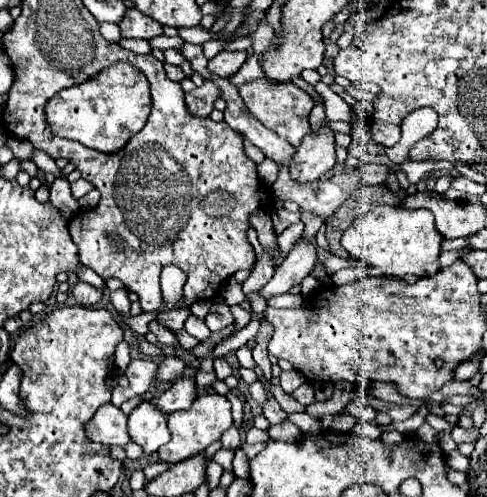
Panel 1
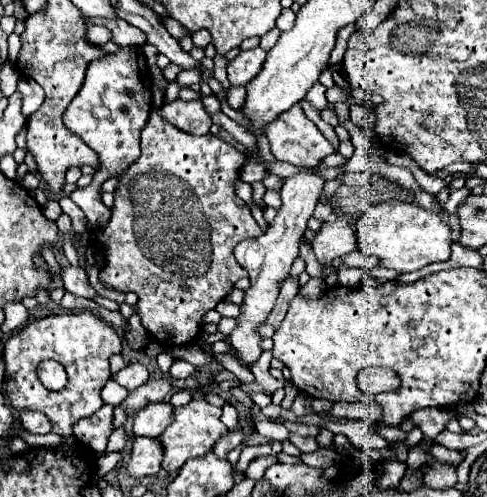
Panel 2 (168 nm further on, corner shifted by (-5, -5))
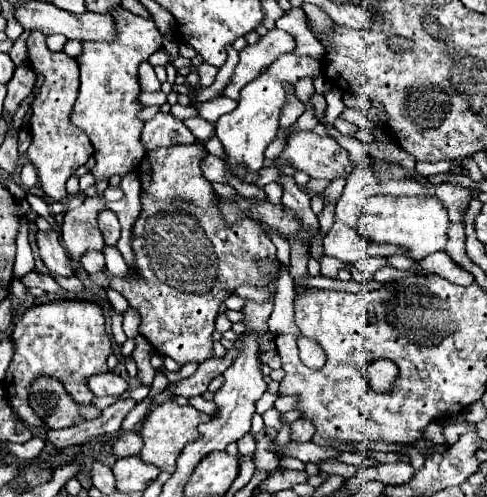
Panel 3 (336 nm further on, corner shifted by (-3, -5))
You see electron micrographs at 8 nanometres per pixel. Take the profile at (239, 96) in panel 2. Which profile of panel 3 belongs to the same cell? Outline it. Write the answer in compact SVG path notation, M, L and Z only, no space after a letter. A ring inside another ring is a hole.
M217 96L217 98L213 98L211 102L199 104L197 110L199 110L199 116L201 116L201 118L209 120L211 124L215 124L215 120L217 120L219 116L231 112L235 106L237 106L235 100L231 100L231 98L227 98L227 96Z

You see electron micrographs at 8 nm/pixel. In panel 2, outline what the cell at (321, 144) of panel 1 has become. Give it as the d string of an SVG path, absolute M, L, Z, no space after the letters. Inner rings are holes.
M301 170L299 174L287 178L287 182L281 188L283 206L277 212L273 224L267 228L267 232L263 236L253 238L253 240L243 240L235 248L235 258L249 272L251 286L245 290L241 312L237 316L237 326L231 332L229 340L231 340L233 348L237 350L237 356L245 368L251 368L263 352L259 346L263 338L259 336L257 330L259 330L259 326L263 326L267 322L267 316L273 310L275 300L279 296L279 284L289 278L291 264L299 256L299 244L307 230L307 220L313 216L315 204L321 196L323 184L325 182L315 174L315 170Z

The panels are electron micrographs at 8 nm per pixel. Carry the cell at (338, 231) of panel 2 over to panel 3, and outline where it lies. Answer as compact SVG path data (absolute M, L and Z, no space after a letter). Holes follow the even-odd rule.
M315 94L311 98L313 106L315 106L315 112L317 112L317 118L319 118L319 123L327 126L329 130L329 135L332 138L335 138L341 147L345 148L348 151L351 160L356 164L353 174L349 176L347 180L347 186L341 194L341 198L337 200L335 204L335 222L329 230L329 234L325 236L323 244L325 244L325 254L327 256L333 256L337 260L343 260L345 264L353 264L357 260L363 260L363 258L371 258L371 256L391 256L391 254L399 254L401 248L395 248L395 244L379 244L379 242L371 242L363 236L359 236L359 230L357 230L357 220L363 212L363 204L367 202L367 198L371 198L373 194L379 194L379 182L375 180L373 176L373 166L371 165L371 158L366 151L366 146L356 139L355 137L346 137L341 135L333 125L327 124L323 118L323 112L325 112L325 96L319 96Z

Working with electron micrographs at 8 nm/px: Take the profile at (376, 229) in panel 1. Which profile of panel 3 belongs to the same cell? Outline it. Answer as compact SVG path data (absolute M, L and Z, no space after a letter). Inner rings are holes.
M377 194L369 198L369 204L359 218L359 234L373 242L395 244L405 250L405 256L411 260L423 260L433 252L441 252L447 246L447 210L435 198L415 198L415 196L389 196Z

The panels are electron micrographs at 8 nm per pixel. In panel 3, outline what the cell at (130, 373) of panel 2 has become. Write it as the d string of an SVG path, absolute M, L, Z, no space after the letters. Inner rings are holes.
M105 372L89 378L89 388L95 392L95 396L121 396L125 390L129 390L129 382L115 372Z

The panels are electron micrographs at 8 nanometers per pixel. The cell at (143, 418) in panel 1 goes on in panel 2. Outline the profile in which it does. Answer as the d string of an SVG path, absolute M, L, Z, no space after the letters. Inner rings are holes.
M141 438L133 440L131 458L127 462L127 474L135 480L155 476L161 470L161 444L157 444L157 438Z

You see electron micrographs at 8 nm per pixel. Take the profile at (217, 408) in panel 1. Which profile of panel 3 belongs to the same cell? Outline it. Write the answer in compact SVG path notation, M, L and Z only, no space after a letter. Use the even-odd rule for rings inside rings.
M165 402L161 406L157 406L149 416L147 420L143 422L141 426L141 436L143 436L143 450L141 450L141 458L145 462L151 462L155 464L159 470L165 470L169 474L175 472L175 460L177 456L183 452L183 448L193 442L195 438L199 438L199 430L197 426L205 420L211 420L209 414L203 414L199 412L197 408L193 408L191 404L187 406L179 406L177 402Z

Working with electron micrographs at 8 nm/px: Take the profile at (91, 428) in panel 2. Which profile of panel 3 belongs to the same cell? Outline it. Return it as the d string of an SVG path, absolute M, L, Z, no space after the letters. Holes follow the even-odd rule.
M39 376L31 384L31 406L33 410L47 420L47 428L71 428L83 420L95 420L99 408L95 406L77 406L65 392L65 388L49 376Z

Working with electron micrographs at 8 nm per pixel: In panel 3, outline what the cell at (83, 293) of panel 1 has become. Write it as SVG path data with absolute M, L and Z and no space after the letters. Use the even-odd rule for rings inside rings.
M55 230L51 232L37 232L37 246L39 246L39 256L49 268L51 274L71 278L73 276L73 266L71 260L59 240L59 234Z

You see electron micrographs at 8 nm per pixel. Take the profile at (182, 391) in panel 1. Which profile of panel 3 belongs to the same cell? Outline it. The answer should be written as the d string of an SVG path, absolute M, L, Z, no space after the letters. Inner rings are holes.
M129 430L129 432L123 432L123 434L113 442L113 454L115 454L117 458L133 456L133 454L139 454L139 452L141 452L141 446L143 446L143 438L139 436L139 432Z

